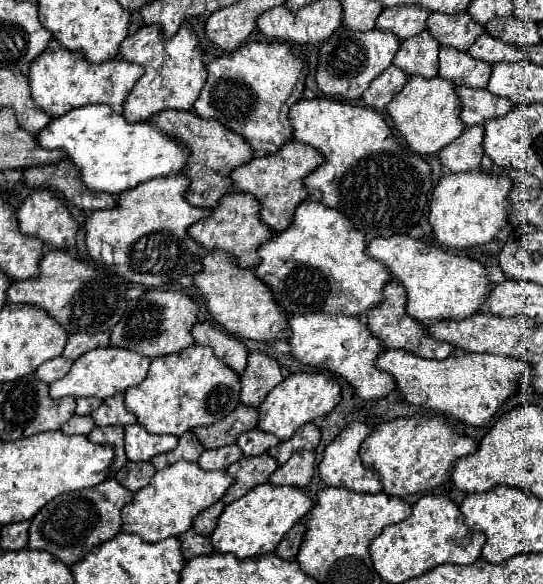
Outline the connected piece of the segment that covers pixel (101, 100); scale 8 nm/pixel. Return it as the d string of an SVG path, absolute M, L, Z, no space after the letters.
M65 48L45 50L41 52L29 66L29 88L37 108L45 110L51 118L61 116L77 106L87 104L121 104L125 94L133 88L133 82L141 78L141 66L133 62L125 62L121 58L113 58L101 64L89 64L81 58L81 54L71 54Z

